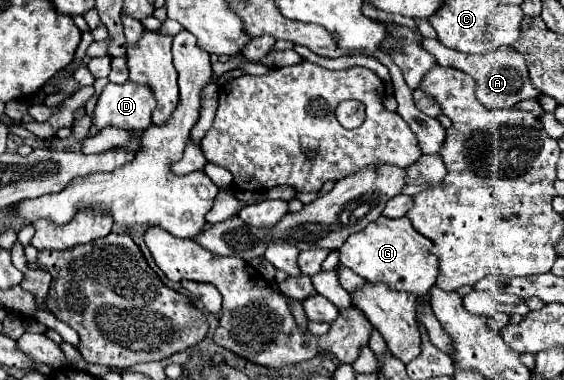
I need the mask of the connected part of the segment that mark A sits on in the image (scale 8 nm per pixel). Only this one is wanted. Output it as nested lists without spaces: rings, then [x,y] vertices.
[[[423,39],[423,47],[431,55],[435,55],[439,65],[453,67],[453,69],[459,69],[459,71],[471,75],[477,83],[477,99],[481,103],[485,103],[487,107],[493,107],[493,109],[507,107],[509,109],[509,107],[515,107],[515,103],[519,103],[521,99],[535,99],[535,97],[541,95],[529,81],[529,71],[525,69],[523,55],[509,49],[509,47],[499,47],[495,51],[483,53],[483,55],[469,55],[469,53],[463,53],[463,51],[449,49],[437,39]]]

